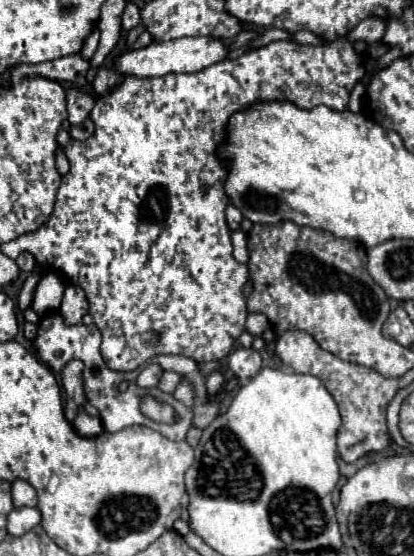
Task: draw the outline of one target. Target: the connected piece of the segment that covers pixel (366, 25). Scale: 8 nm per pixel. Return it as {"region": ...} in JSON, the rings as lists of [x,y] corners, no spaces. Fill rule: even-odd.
{"region":[[[365,18],[361,20],[345,38],[349,38],[349,42],[379,42],[385,36],[385,20],[381,18]]]}

